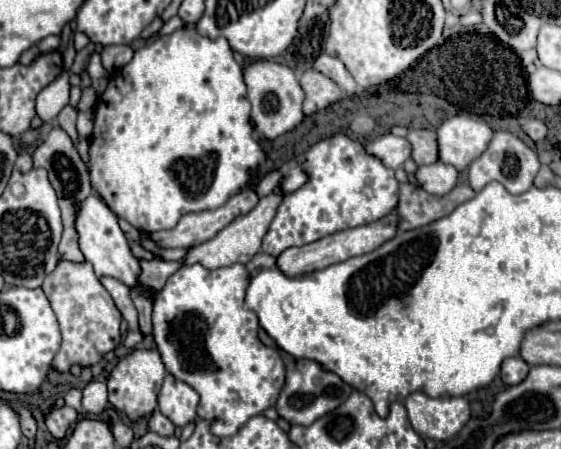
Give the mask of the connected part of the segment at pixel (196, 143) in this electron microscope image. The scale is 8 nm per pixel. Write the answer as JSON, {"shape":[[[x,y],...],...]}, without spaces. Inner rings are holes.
{"shape":[[[191,26],[179,28],[169,36],[161,36],[155,42],[139,48],[129,64],[123,66],[123,70],[113,76],[105,88],[105,92],[99,96],[95,106],[95,118],[93,118],[93,132],[89,138],[89,174],[91,174],[91,188],[97,192],[103,202],[123,220],[133,224],[135,228],[141,228],[145,232],[159,232],[159,230],[171,230],[177,226],[181,216],[189,212],[201,212],[219,208],[219,204],[225,204],[235,192],[239,192],[249,176],[257,170],[259,162],[263,160],[263,150],[259,142],[253,138],[253,126],[251,126],[251,106],[245,98],[245,82],[243,82],[243,68],[235,62],[233,50],[225,38],[205,38],[197,34]]]}

